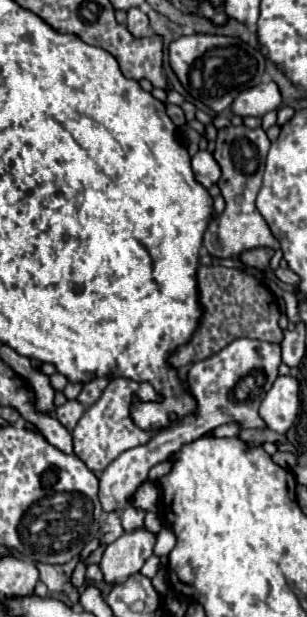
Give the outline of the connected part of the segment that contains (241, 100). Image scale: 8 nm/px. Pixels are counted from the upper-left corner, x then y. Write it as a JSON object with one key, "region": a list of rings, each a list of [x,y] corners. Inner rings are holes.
{"region":[[[261,82],[255,88],[249,88],[245,92],[241,92],[233,104],[231,104],[231,112],[235,116],[265,116],[271,110],[277,110],[281,106],[281,94],[275,82]]]}

